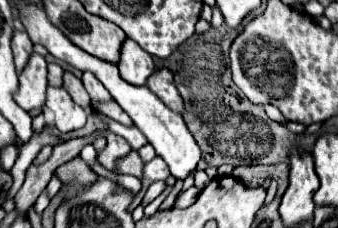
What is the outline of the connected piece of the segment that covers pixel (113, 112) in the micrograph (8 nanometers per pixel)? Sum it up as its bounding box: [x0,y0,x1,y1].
[94,102,134,126]

